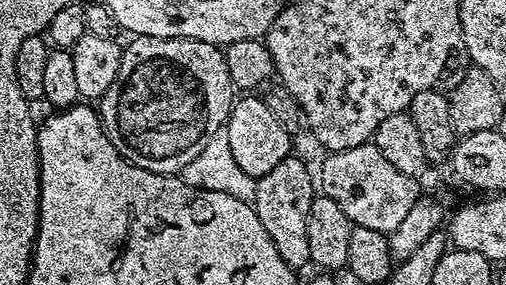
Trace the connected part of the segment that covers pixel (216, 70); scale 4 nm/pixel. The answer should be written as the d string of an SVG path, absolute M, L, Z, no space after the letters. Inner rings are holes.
M134 36L130 41L133 42L122 48L119 75L115 75L115 83L111 83L111 87L107 87L105 94L99 98L101 125L105 128L107 139L111 139L111 147L115 147L117 154L123 159L127 159L135 167L143 167L152 173L180 174L181 169L187 167L187 163L191 163L191 159L195 159L195 155L199 155L199 151L203 151L203 147L207 147L211 135L215 135L215 131L223 128L225 122L229 119L229 111L233 107L235 90L231 83L231 75L227 71L227 61L222 46L203 43L186 37Z

